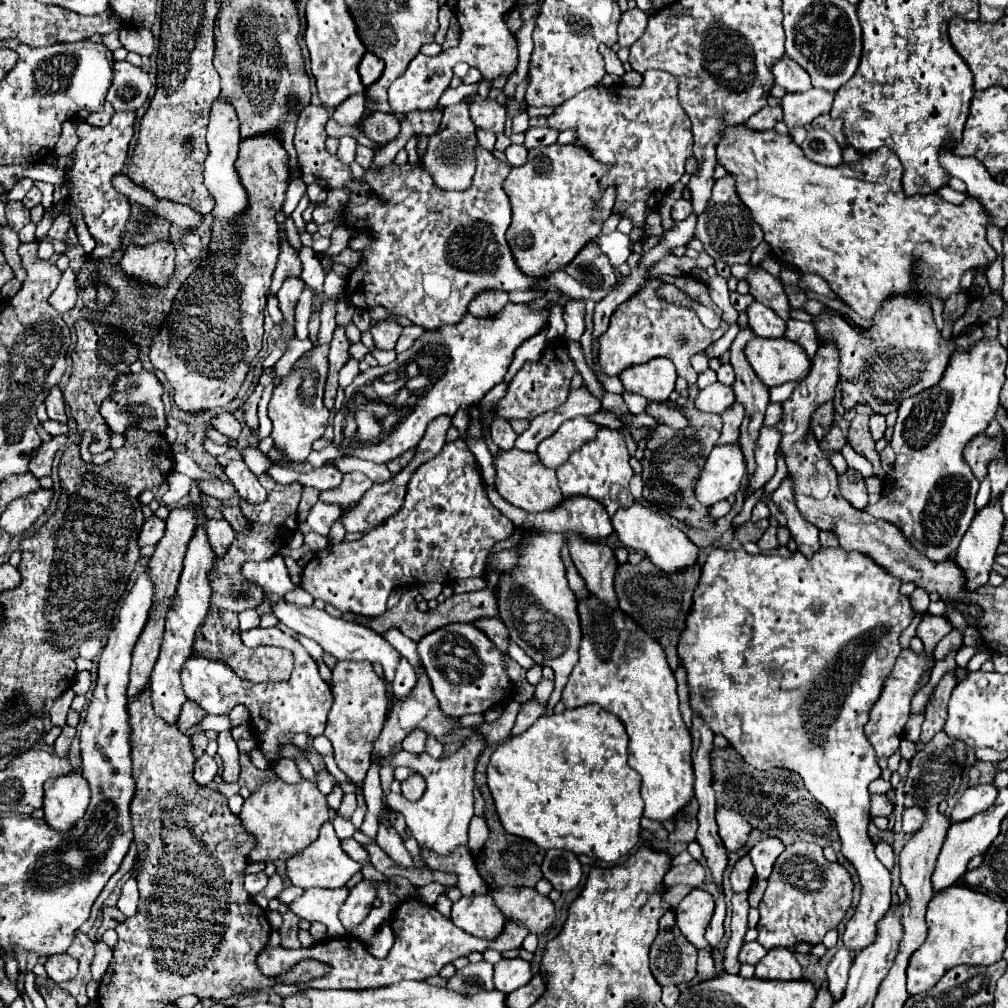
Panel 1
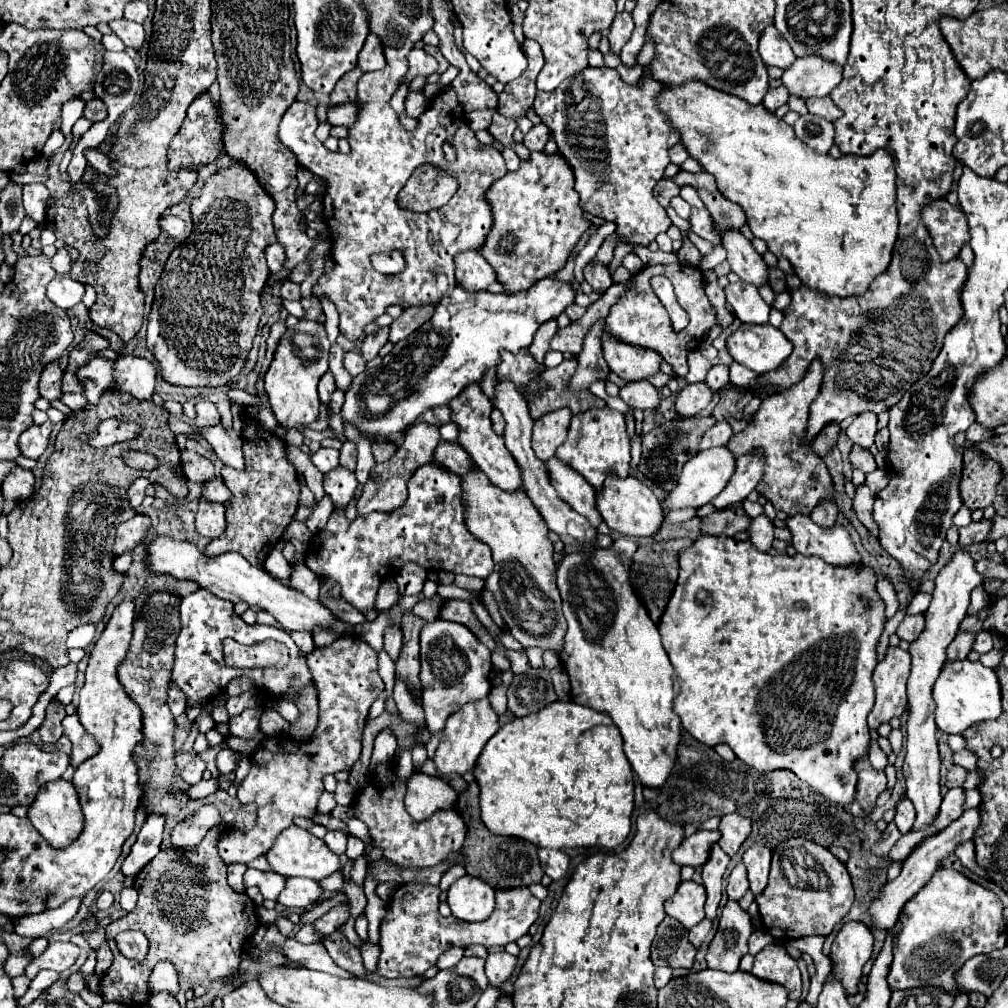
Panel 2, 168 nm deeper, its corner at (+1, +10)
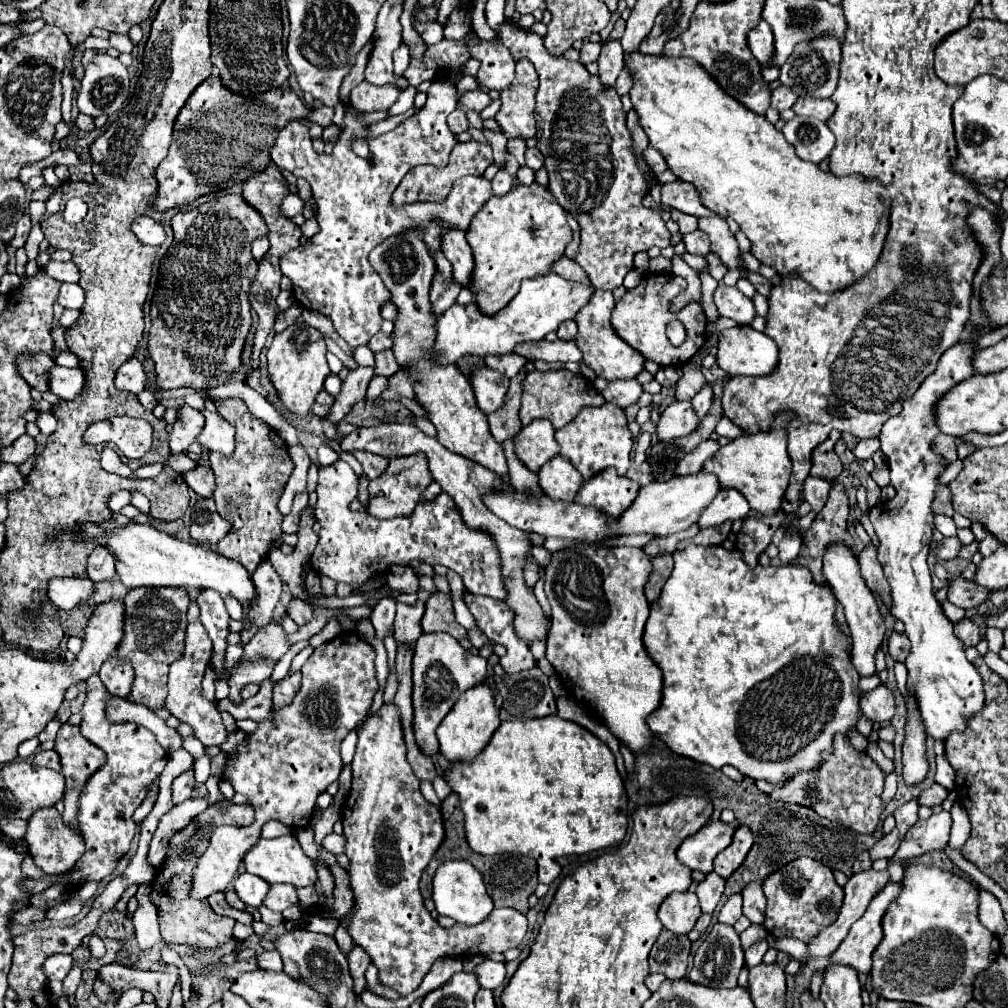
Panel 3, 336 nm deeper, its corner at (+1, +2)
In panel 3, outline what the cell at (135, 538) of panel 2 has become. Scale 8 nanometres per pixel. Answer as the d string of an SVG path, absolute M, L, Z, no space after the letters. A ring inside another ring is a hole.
M93 551L87 559L87 577L91 581L105 581L115 577L115 557L103 551Z

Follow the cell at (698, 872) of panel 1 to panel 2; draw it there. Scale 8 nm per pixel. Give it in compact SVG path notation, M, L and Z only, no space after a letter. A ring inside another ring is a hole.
M697 831L689 839L685 839L675 851L673 851L673 861L677 865L691 865L699 867L707 861L711 845L717 843L721 837L719 831Z

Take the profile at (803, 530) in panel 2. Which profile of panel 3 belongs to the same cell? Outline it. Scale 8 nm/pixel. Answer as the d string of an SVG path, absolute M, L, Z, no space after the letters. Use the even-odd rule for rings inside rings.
M839 545L839 549L827 549L827 553L823 557L823 573L831 585L837 601L845 607L847 625L849 625L851 637L853 637L851 661L857 669L857 673L861 677L875 675L875 653L877 653L879 645L883 643L885 623L879 615L879 605L875 601L875 595L867 589L867 585L859 573L859 563L857 563L855 553L847 553L847 549L843 549L843 545Z

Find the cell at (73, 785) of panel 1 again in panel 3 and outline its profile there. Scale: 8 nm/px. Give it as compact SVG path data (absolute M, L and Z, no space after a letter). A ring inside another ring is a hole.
M55 807L51 809L39 809L29 817L29 827L25 833L25 841L29 845L29 853L39 869L43 869L47 875L57 875L57 873L67 873L75 861L83 855L85 851L85 841L81 835L73 833L63 825L61 815L57 813Z

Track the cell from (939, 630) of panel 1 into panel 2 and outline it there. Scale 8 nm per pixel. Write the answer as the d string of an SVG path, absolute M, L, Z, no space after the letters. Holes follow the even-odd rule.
M921 613L919 615L907 615L901 621L897 635L905 641L915 641L919 637L919 633L923 631L923 627L925 627L925 615L921 615Z

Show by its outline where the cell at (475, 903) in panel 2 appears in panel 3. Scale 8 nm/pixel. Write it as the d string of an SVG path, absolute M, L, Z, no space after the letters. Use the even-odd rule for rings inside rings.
M445 861L433 877L433 901L439 915L453 917L457 923L475 925L493 911L493 901L487 895L481 873L467 861Z

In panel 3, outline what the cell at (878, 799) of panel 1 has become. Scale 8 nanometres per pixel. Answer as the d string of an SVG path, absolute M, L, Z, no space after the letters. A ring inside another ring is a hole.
M841 733L833 737L833 751L821 753L821 763L815 771L803 771L791 777L783 787L773 789L769 797L773 801L785 801L795 805L811 807L819 817L837 821L857 833L871 835L879 825L885 803L881 801L885 773L881 767L863 751L851 747L849 739Z

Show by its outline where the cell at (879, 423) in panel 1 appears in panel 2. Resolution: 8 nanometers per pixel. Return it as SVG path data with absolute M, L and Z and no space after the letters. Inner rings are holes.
M863 411L849 421L845 431L853 443L861 447L871 447L877 435L877 415L871 411Z

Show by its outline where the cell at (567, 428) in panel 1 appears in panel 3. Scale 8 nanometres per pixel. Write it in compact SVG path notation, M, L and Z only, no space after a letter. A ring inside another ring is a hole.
M535 419L515 435L515 455L533 473L537 473L541 465L557 453L559 445L555 441L555 429L549 421Z

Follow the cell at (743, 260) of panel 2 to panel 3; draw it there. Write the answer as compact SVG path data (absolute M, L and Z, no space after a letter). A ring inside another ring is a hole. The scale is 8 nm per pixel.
M719 215L699 217L697 221L699 221L699 229L701 229L703 233L707 233L709 241L711 241L711 251L717 253L729 269L741 267L739 247L737 247L737 241L735 241L733 233L729 231L727 221L721 219Z

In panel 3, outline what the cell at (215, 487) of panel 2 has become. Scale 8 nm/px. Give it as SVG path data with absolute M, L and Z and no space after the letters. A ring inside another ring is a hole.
M197 465L195 469L183 473L183 479L189 485L189 489L193 489L197 495L201 495L201 497L213 497L215 477L213 477L213 471L209 467Z

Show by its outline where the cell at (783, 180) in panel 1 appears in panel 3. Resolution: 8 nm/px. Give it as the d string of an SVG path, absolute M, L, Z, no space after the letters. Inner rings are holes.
M635 51L625 55L625 65L633 77L629 91L631 105L649 137L649 145L663 155L667 169L677 179L697 189L707 209L723 217L733 217L739 223L739 229L751 241L751 255L763 265L773 267L781 277L797 273L823 293L845 289L875 267L889 229L891 211L883 185L859 177L859 173L835 177L817 165L801 161L795 157L795 149L787 145L783 133L777 131L765 115L751 113L745 105L739 105L739 101L727 97L727 93L719 89L719 83L689 57L645 55Z

